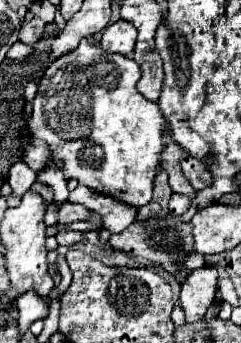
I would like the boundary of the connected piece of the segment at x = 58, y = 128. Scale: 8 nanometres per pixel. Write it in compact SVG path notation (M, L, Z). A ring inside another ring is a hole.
M80 41L78 49L52 61L46 69L36 99L32 103L34 111L28 121L30 133L38 139L44 139L52 149L50 167L56 161L64 161L66 179L76 179L80 185L86 185L102 195L114 197L132 207L144 207L152 199L152 185L160 165L160 153L164 151L164 133L166 121L160 113L160 107L152 101L146 101L138 91L136 83L140 79L140 67L136 61L124 55L110 55L100 45Z

